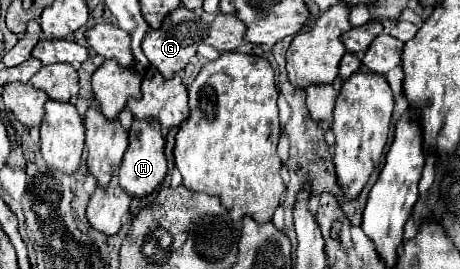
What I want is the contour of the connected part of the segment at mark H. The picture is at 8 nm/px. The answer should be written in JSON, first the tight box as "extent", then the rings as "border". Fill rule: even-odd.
{"extent":[119,119,167,197],"border":[[[133,119],[129,129],[129,147],[119,169],[119,185],[133,197],[145,197],[153,193],[165,179],[167,159],[165,159],[165,137],[161,125],[155,119]]]}

